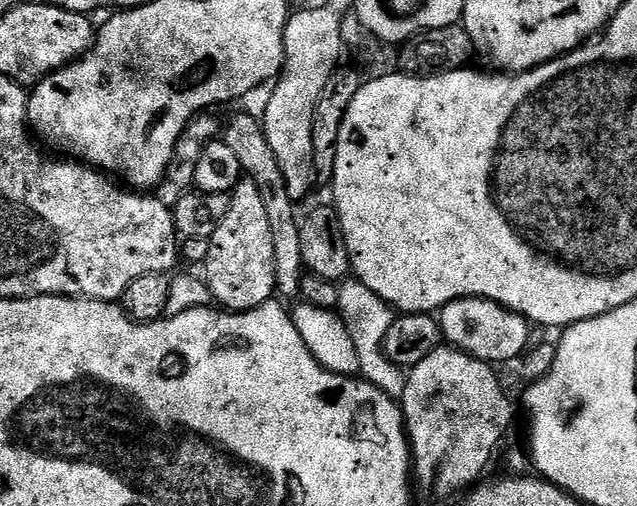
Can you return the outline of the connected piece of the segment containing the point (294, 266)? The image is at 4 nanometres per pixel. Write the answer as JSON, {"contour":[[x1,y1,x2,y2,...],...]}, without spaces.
{"contour":[[235,114,226,128,224,125,223,141,238,157,244,175,259,188,259,196,262,197,263,208,266,209,270,223,271,240,274,241,276,293,285,298,296,299,300,295,301,280,305,275,298,230,300,221,298,214,295,214,296,203,289,198,283,174,267,142,262,123,249,114]]}

